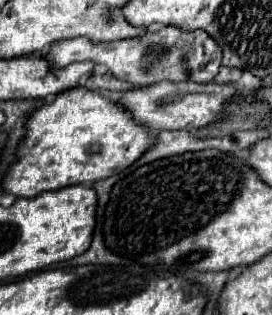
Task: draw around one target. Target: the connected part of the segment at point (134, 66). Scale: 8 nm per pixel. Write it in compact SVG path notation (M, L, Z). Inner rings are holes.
M162 26L162 30L148 30L142 36L92 44L88 38L72 38L66 42L54 42L50 50L42 56L52 68L64 68L72 62L90 60L96 66L106 68L106 72L118 80L126 80L134 86L152 86L162 80L168 82L212 82L222 64L222 48L204 30L182 30L178 26Z

